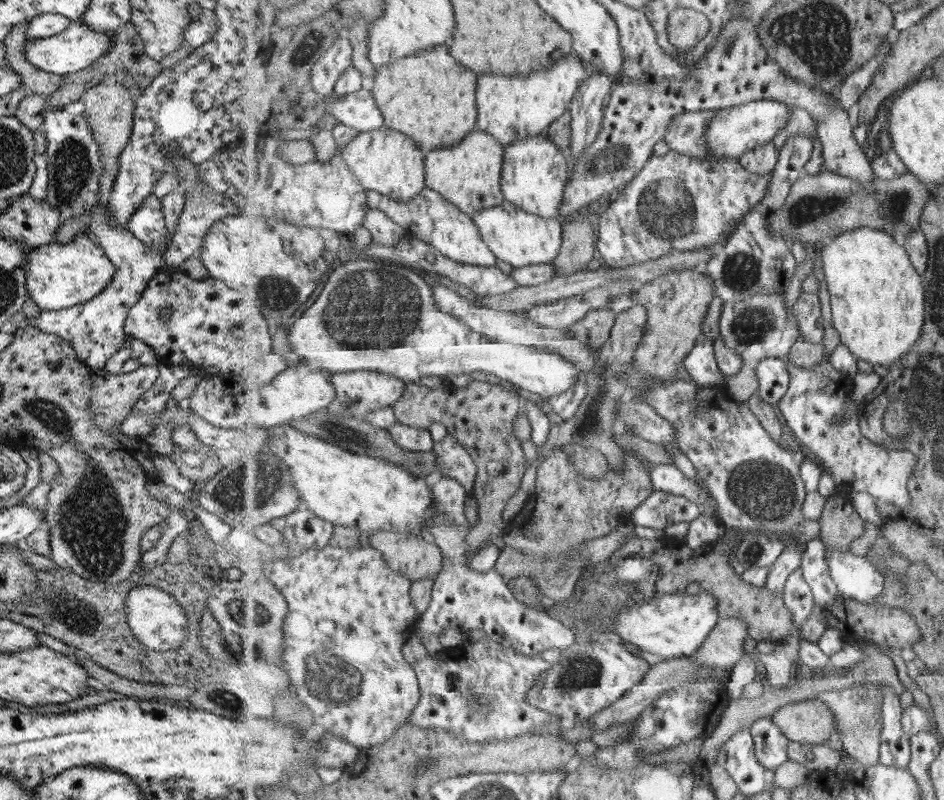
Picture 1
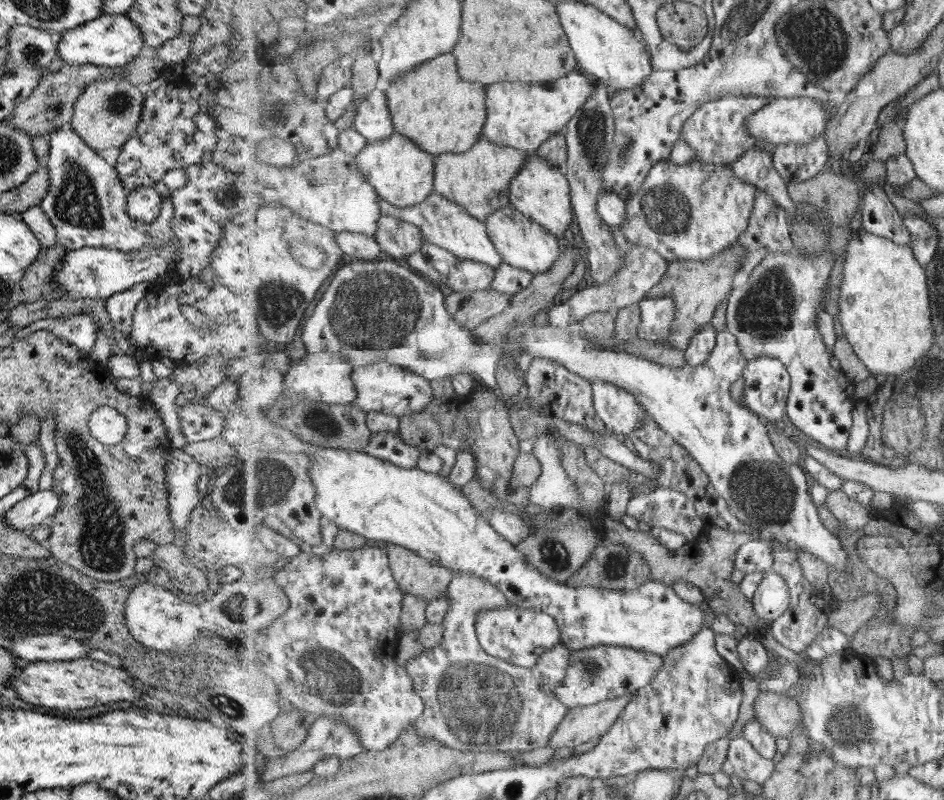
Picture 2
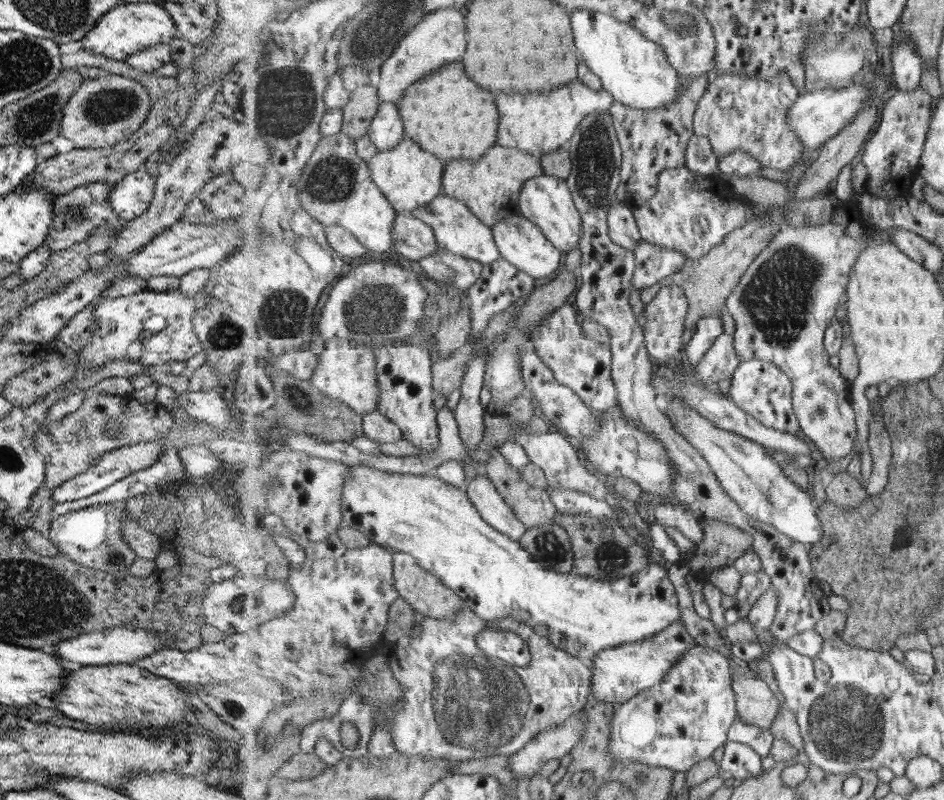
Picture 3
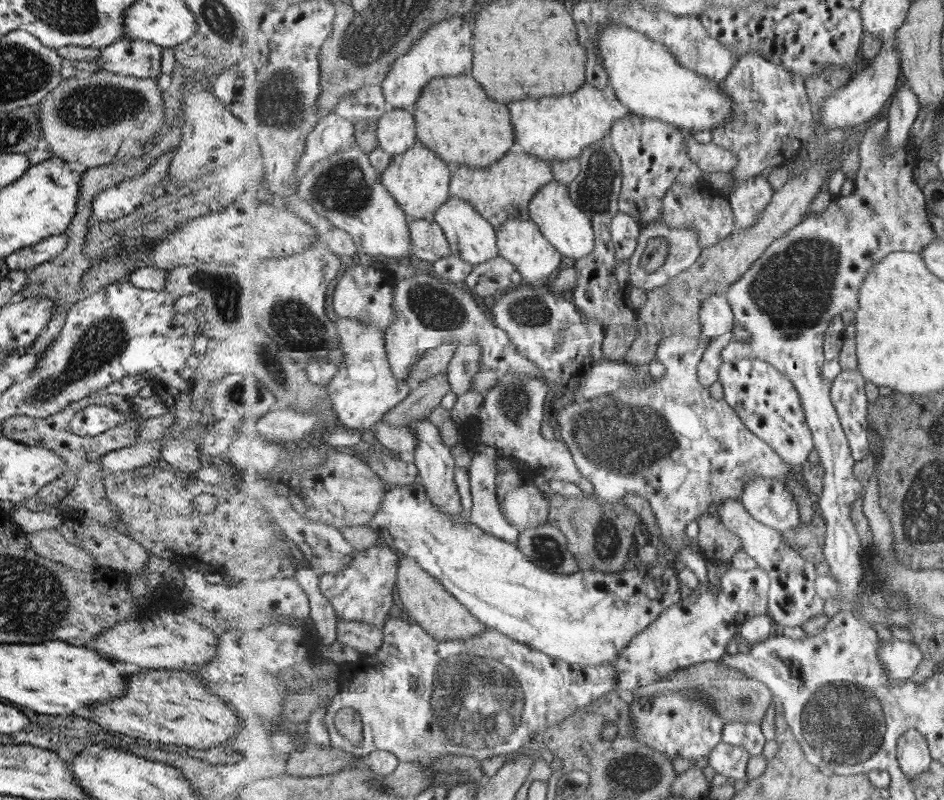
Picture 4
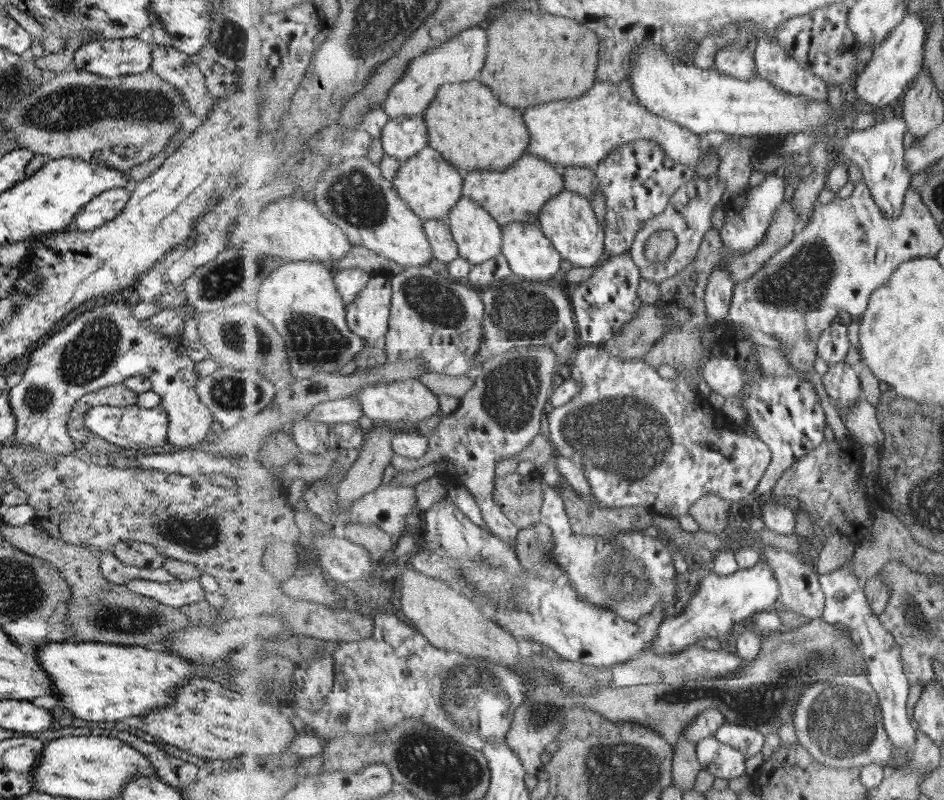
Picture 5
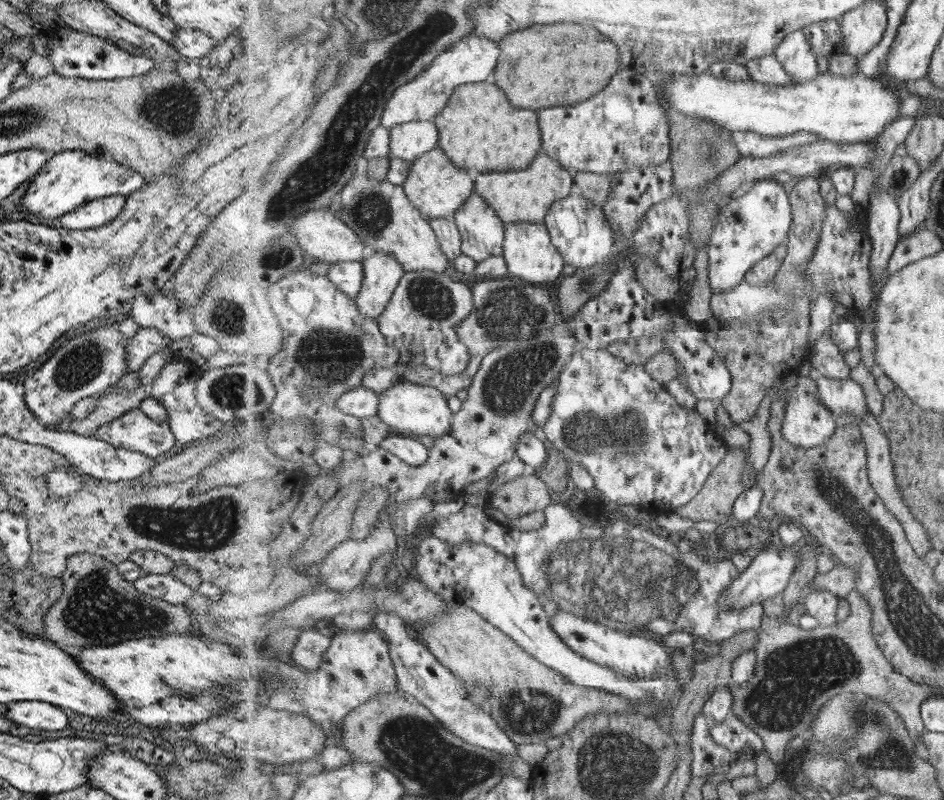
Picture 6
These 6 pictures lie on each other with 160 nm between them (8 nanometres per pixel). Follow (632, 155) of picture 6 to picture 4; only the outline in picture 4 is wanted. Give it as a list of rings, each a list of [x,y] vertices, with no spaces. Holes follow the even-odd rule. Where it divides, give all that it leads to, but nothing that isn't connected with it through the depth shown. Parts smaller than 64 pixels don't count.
[[[589,82],[579,91],[568,95],[513,102],[509,111],[517,134],[517,150],[535,155],[551,164],[557,161],[579,161],[583,151],[610,136],[613,124],[619,119],[633,116],[633,112],[617,97],[615,88],[611,85],[597,88]],[[687,134],[685,146],[687,146],[692,160],[705,173],[729,173],[739,165],[739,158],[734,152],[728,149],[725,150],[725,148],[715,145],[713,142],[701,144],[701,141],[697,141],[696,136]]]

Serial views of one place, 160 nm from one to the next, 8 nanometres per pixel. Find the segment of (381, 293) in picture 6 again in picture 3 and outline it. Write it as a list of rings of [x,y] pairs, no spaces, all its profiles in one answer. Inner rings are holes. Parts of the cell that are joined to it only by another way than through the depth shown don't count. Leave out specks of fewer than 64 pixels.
[[[335,336],[328,340],[324,351],[317,356],[317,359],[317,366],[309,382],[322,395],[349,404],[359,415],[368,415],[378,410],[380,386],[377,383],[376,358],[373,349],[357,344],[350,338]]]

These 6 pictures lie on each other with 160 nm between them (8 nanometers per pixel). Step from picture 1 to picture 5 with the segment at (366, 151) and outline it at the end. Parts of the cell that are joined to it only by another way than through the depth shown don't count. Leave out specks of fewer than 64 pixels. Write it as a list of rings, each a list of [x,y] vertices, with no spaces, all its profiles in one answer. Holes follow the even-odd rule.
[[[431,146],[402,162],[393,182],[401,198],[408,201],[412,211],[423,220],[447,218],[464,196],[465,175]]]

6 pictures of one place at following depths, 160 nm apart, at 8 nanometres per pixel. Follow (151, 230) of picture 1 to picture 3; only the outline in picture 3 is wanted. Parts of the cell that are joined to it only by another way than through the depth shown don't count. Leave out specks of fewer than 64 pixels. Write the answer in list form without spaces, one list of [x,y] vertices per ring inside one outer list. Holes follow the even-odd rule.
[[[140,168],[113,184],[108,201],[114,213],[127,222],[141,216],[152,201],[155,179]]]

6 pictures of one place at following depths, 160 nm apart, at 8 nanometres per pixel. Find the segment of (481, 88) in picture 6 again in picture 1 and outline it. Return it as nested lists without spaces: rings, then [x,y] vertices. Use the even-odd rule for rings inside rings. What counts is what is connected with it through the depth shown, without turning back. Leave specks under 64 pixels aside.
[[[445,44],[377,68],[373,83],[371,91],[384,114],[385,125],[411,136],[425,154],[455,148],[477,128],[477,74],[461,66]]]

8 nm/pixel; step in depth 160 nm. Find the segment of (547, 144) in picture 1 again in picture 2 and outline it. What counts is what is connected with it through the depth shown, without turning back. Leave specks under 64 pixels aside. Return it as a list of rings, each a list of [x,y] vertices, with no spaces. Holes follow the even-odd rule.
[[[538,153],[527,154],[529,164],[525,170],[512,182],[510,188],[510,202],[522,213],[525,213],[535,222],[543,225],[553,236],[558,239],[567,234],[567,226],[573,221],[574,206],[572,203],[572,189],[564,169],[551,164]]]

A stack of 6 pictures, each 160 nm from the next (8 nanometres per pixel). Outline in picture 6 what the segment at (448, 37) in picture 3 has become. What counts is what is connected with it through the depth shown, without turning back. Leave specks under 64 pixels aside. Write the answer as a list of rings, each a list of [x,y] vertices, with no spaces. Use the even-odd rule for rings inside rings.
[[[475,32],[466,35],[448,51],[441,53],[415,79],[394,91],[392,99],[384,111],[382,126],[393,130],[393,128],[409,122],[434,121],[449,106],[449,100],[453,98],[457,87],[492,80],[500,62],[499,56],[501,56],[501,50],[497,48],[497,41],[480,37]]]

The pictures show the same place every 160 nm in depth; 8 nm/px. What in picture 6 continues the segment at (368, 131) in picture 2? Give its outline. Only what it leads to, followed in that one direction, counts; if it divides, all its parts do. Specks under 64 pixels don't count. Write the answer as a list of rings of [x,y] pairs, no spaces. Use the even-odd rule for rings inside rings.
[[[433,121],[401,124],[391,132],[391,157],[413,164],[421,155],[439,148],[441,134]]]

